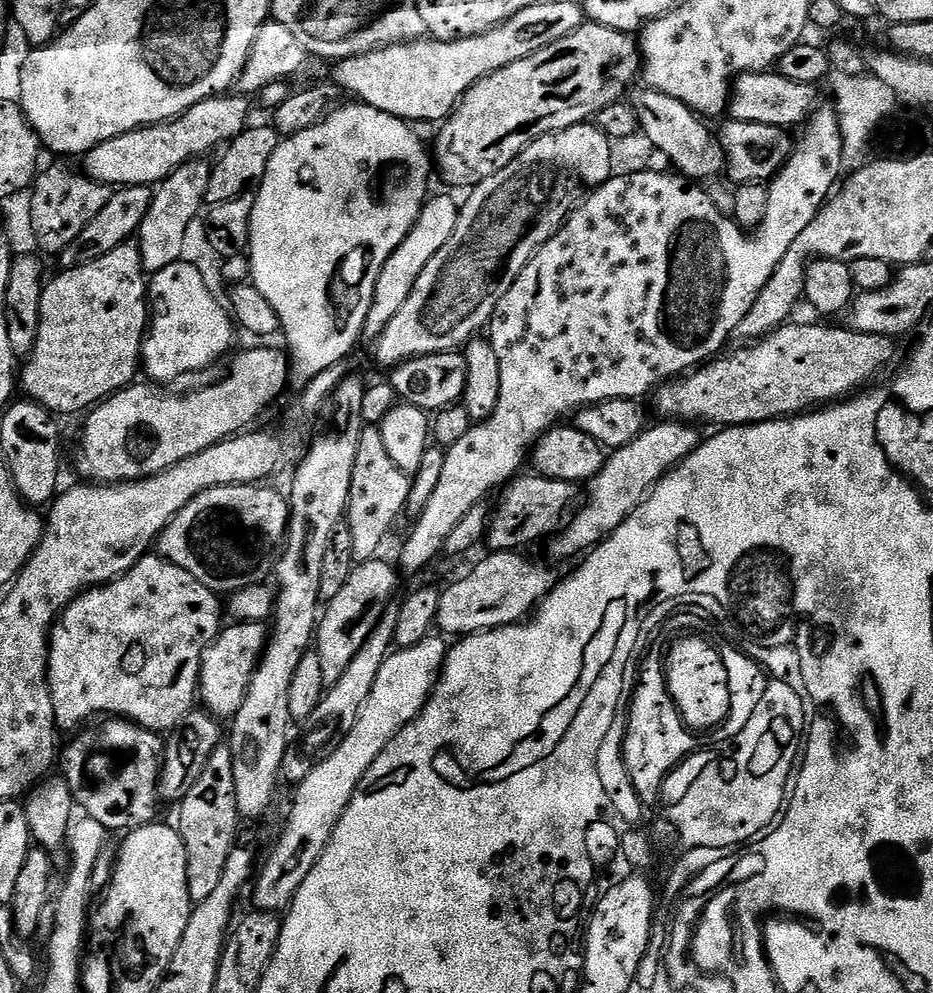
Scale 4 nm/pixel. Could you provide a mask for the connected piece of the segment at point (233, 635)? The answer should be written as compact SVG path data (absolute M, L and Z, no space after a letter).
M232 622L229 625L229 628L227 625L204 652L200 667L198 696L203 707L217 718L231 718L238 714L246 698L252 675L256 673L260 658L264 655L270 639L269 629L264 624Z

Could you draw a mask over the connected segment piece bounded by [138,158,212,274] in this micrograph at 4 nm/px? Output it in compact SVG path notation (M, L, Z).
M207 159L187 160L178 170L174 170L165 180L160 181L152 197L152 205L142 222L138 233L140 257L145 273L155 274L166 270L166 266L181 263L182 246L189 243L188 231L192 219L205 207L208 198L208 179L212 164Z

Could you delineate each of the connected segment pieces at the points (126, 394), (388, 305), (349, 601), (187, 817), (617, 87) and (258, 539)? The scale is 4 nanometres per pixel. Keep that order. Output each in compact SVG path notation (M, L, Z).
M272 348L238 352L231 357L228 380L221 384L175 396L168 392L172 390L136 382L95 405L87 413L88 421L80 436L80 457L76 464L84 475L81 477L108 486L146 480L255 425L252 423L283 394L284 387L289 387L290 357L287 351L275 352Z
M434 196L421 208L420 217L414 222L410 234L406 234L398 250L394 250L386 266L382 266L382 274L378 274L374 302L370 306L370 314L366 314L366 326L364 327L364 336L367 339L370 338L369 341L379 340L386 326L390 326L390 318L394 318L394 314L398 314L398 310L406 306L406 298L410 298L414 290L414 282L418 282L418 274L422 274L422 270L426 270L426 262L430 262L430 258L434 258L434 254L438 254L438 250L442 250L442 246L450 242L458 226L461 205L455 204L448 196Z
M383 558L357 563L346 586L342 586L341 592L334 599L327 601L326 611L319 621L314 637L315 647L320 653L325 685L330 686L338 682L338 678L342 678L346 666L350 666L354 654L358 654L360 647L370 638L370 634L383 618L384 611L393 607L392 595L396 592L397 572L393 568Z
M221 746L214 750L194 786L179 801L180 824L178 831L182 842L186 846L186 858L188 859L188 889L193 901L199 902L210 898L210 894L222 882L222 869L226 866L226 858L230 858L233 848L237 847L236 827L242 824L240 811L236 805L236 791L234 790L234 758L231 747Z
M585 22L574 34L566 34L566 38L542 50L518 62L510 62L510 66L482 78L464 93L452 115L439 125L436 152L434 148L435 167L436 164L440 167L446 183L463 190L474 189L486 182L486 178L494 178L498 170L506 170L536 137L591 121L606 106L621 103L625 99L624 91L638 80L641 72L642 57L635 35Z
M263 483L227 484L202 490L162 530L158 541L159 555L174 562L174 566L182 566L182 570L194 574L202 586L217 594L241 592L246 586L265 583L275 573L288 538L290 500L285 493L283 496L272 488L264 487L268 486Z

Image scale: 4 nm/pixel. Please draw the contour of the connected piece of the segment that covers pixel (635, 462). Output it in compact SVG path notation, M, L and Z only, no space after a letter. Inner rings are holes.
M668 418L660 423L664 424L653 423L645 428L643 434L630 442L630 446L615 449L605 459L604 469L593 480L587 481L588 501L579 505L567 527L551 541L552 552L558 559L579 557L618 530L618 526L622 526L622 522L634 514L637 506L648 499L652 487L700 445L701 433L696 433L691 423L676 418Z

